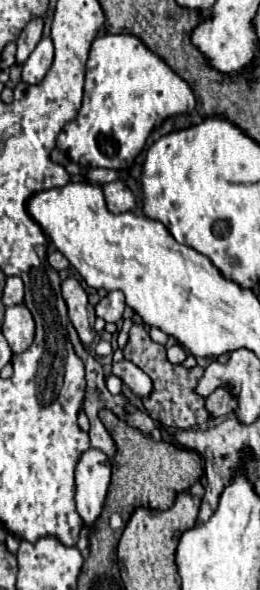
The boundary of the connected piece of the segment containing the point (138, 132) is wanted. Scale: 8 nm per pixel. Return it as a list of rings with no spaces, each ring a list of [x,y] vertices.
[[[105,34],[93,40],[83,106],[75,120],[67,122],[57,136],[57,148],[81,166],[127,170],[143,150],[149,134],[165,118],[195,108],[191,86],[179,78],[157,54],[133,34]]]

